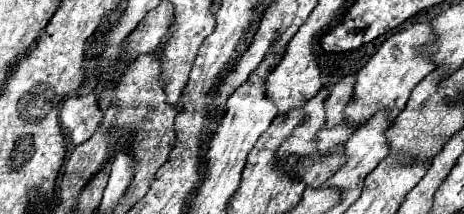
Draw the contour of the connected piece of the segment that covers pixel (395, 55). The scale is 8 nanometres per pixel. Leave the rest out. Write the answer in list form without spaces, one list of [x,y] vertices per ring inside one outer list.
[[[429,22],[401,30],[393,34],[389,40],[385,40],[383,46],[377,50],[377,54],[371,56],[371,60],[365,64],[365,68],[359,70],[353,88],[353,102],[349,102],[349,106],[345,108],[345,120],[353,122],[353,128],[359,128],[365,126],[365,122],[369,122],[369,118],[373,118],[375,112],[385,110],[389,114],[387,120],[393,122],[397,114],[405,108],[411,90],[433,70],[429,58],[417,54],[417,46],[431,42],[433,30],[429,28]]]

